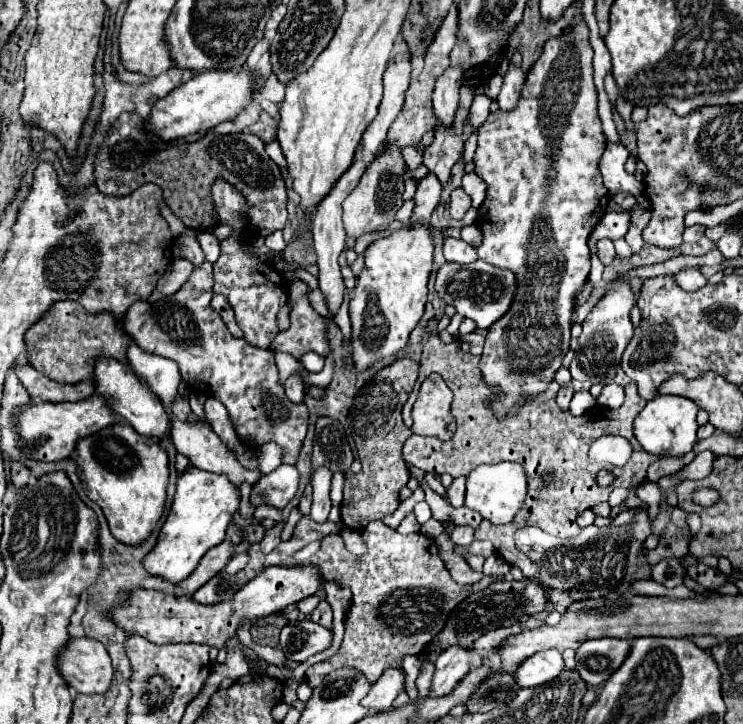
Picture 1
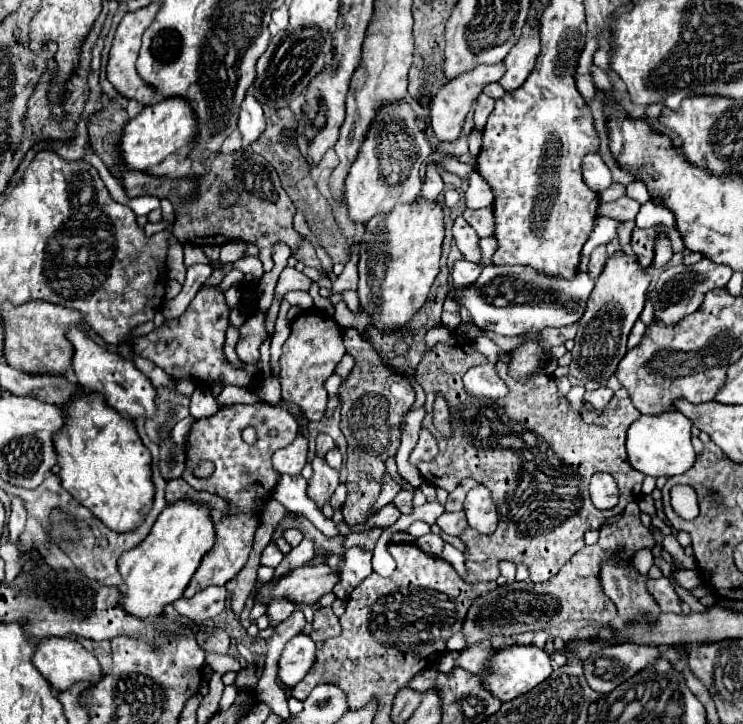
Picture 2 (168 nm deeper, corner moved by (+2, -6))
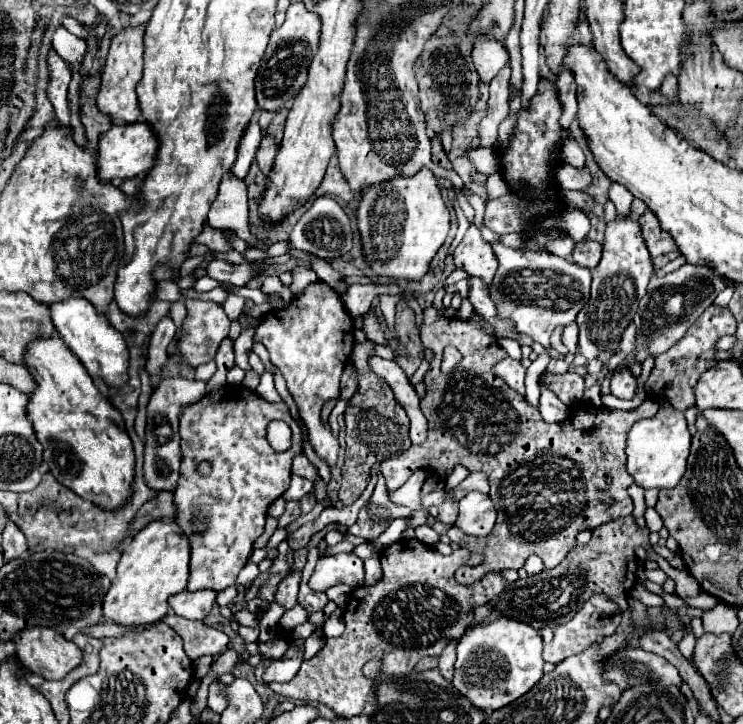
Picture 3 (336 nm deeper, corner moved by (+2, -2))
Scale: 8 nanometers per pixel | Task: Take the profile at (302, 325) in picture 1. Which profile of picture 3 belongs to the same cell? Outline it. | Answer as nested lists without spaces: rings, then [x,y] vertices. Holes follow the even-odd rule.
[[[322,281],[312,283],[288,307],[272,309],[264,315],[254,341],[264,343],[270,351],[270,361],[282,371],[288,391],[298,405],[298,413],[308,427],[310,445],[316,455],[334,469],[338,459],[338,439],[328,425],[320,423],[320,409],[328,399],[338,397],[340,375],[354,349],[354,321],[344,309],[340,295]]]

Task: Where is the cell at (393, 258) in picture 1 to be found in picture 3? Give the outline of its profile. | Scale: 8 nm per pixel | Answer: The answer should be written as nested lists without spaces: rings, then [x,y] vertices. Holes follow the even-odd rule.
[[[418,171],[410,179],[394,179],[386,187],[362,191],[356,211],[362,239],[362,255],[376,277],[392,281],[420,281],[450,229],[450,213],[432,171]]]

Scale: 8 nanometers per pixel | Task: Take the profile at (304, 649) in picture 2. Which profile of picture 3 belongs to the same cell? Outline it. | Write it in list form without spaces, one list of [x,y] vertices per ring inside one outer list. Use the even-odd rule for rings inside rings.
[[[306,621],[290,633],[286,653],[280,659],[272,661],[270,667],[264,671],[266,683],[270,683],[270,681],[288,683],[294,679],[294,675],[298,673],[298,667],[302,665],[302,659],[304,659],[304,641],[312,635],[312,631],[314,631],[314,625]]]

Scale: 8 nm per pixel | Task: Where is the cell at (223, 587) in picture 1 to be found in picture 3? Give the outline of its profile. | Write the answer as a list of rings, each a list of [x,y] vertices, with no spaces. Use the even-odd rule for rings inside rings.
[[[200,589],[200,591],[182,591],[168,599],[170,611],[184,619],[204,619],[216,603],[216,591]]]

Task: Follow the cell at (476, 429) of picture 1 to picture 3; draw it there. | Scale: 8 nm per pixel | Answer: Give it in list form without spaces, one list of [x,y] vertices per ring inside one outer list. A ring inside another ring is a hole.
[[[434,307],[424,309],[422,315],[424,321],[420,327],[420,337],[424,347],[434,351],[430,369],[424,375],[426,395],[420,399],[422,413],[430,425],[426,443],[420,447],[410,447],[408,451],[386,461],[378,461],[372,467],[368,487],[360,499],[354,501],[354,505],[342,509],[326,507],[314,521],[304,523],[294,535],[288,537],[288,545],[294,551],[306,547],[310,537],[322,531],[328,523],[342,523],[348,527],[354,525],[358,511],[372,497],[378,475],[386,479],[386,487],[390,491],[396,491],[404,485],[410,473],[422,468],[436,473],[440,479],[446,479],[456,465],[488,475],[490,499],[498,511],[494,531],[478,539],[478,547],[470,547],[470,537],[460,527],[454,525],[448,531],[448,537],[454,543],[484,557],[480,565],[462,567],[456,571],[454,577],[460,585],[472,585],[490,571],[520,569],[530,555],[538,555],[544,565],[552,569],[576,547],[576,535],[580,531],[592,531],[610,519],[632,515],[634,505],[628,495],[628,487],[634,479],[626,471],[626,433],[636,421],[654,417],[660,403],[646,399],[640,407],[630,411],[580,403],[576,413],[572,411],[572,415],[564,421],[548,425],[540,417],[538,409],[524,399],[524,395],[518,395],[506,387],[504,381],[492,373],[492,365],[506,355],[496,345],[494,337],[486,335],[476,323],[454,317],[438,317]],[[446,345],[454,345],[462,353],[462,361],[448,375],[440,371],[442,351]],[[606,477],[612,477],[612,481],[608,483]],[[598,489],[608,489],[614,493],[616,503],[612,505],[612,515],[610,507],[598,501]]]

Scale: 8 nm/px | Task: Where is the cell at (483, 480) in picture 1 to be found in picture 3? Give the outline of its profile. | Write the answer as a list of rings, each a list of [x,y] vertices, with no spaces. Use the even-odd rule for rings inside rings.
[[[472,491],[460,501],[460,515],[456,525],[474,537],[484,537],[496,523],[496,509],[488,495]]]

